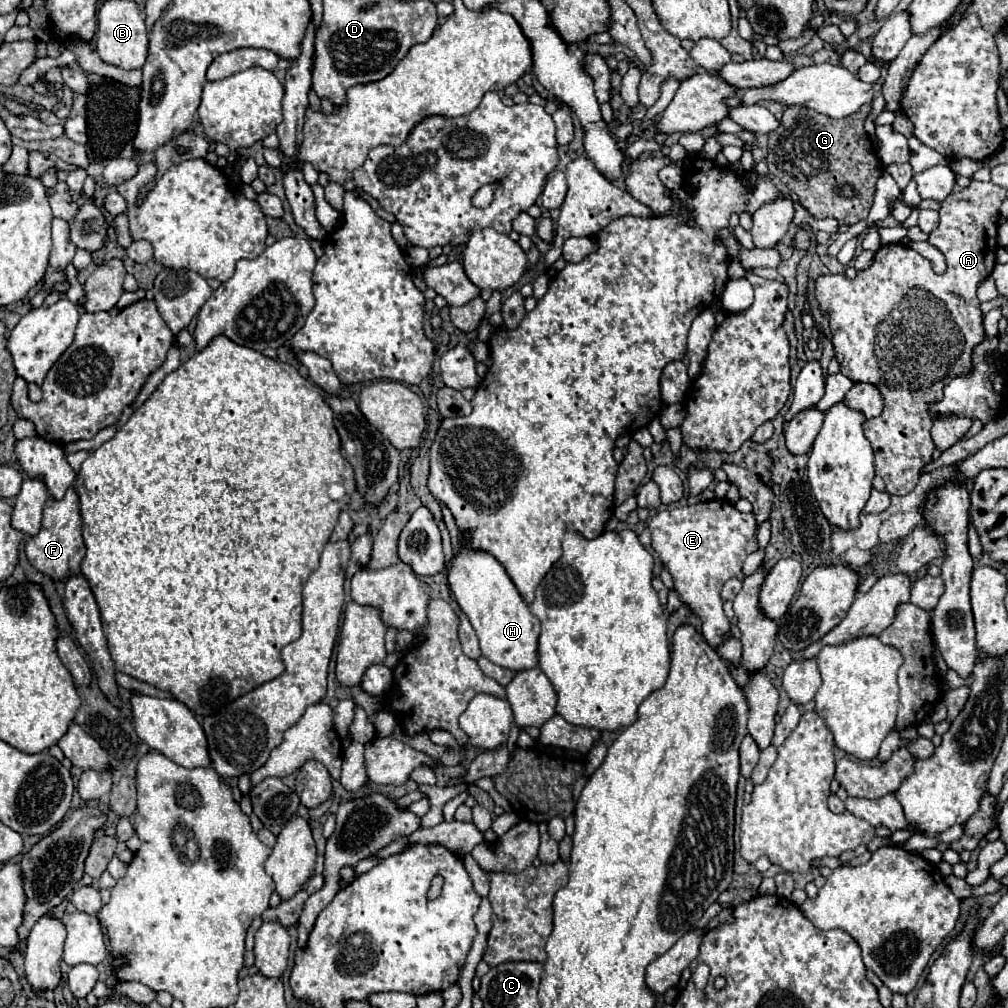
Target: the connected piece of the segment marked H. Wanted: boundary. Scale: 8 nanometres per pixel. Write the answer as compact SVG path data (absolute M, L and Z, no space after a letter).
M462 540L462 552L458 556L452 558L452 566L450 566L450 574L448 574L448 582L452 588L452 594L456 596L458 606L462 608L462 612L468 616L478 640L480 640L480 648L482 648L482 656L486 656L490 662L514 670L514 672L522 672L522 670L530 670L538 666L538 636L540 636L540 622L536 616L530 614L528 604L522 600L522 596L518 594L514 582L510 580L510 576L506 574L506 570L502 568L502 564L480 550L474 550L470 546L464 544Z

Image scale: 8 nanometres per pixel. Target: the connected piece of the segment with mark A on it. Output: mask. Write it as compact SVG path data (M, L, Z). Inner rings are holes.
M972 180L968 188L950 194L942 202L940 224L930 234L930 244L940 248L946 256L948 268L944 274L936 274L930 262L910 246L886 244L876 252L872 266L858 272L854 280L846 280L844 274L822 274L816 278L814 298L820 310L828 314L832 344L842 374L854 382L874 382L884 396L884 412L876 418L870 418L864 426L864 432L876 456L876 474L884 478L888 494L904 496L914 490L924 466L932 460L934 452L934 442L930 436L934 418L926 414L926 402L938 398L938 394L942 394L942 386L946 386L946 382L954 378L958 370L962 370L962 374L970 370L972 348L984 338L976 288L986 276L992 274L996 264L996 218L1004 198L1006 190L1002 186Z

